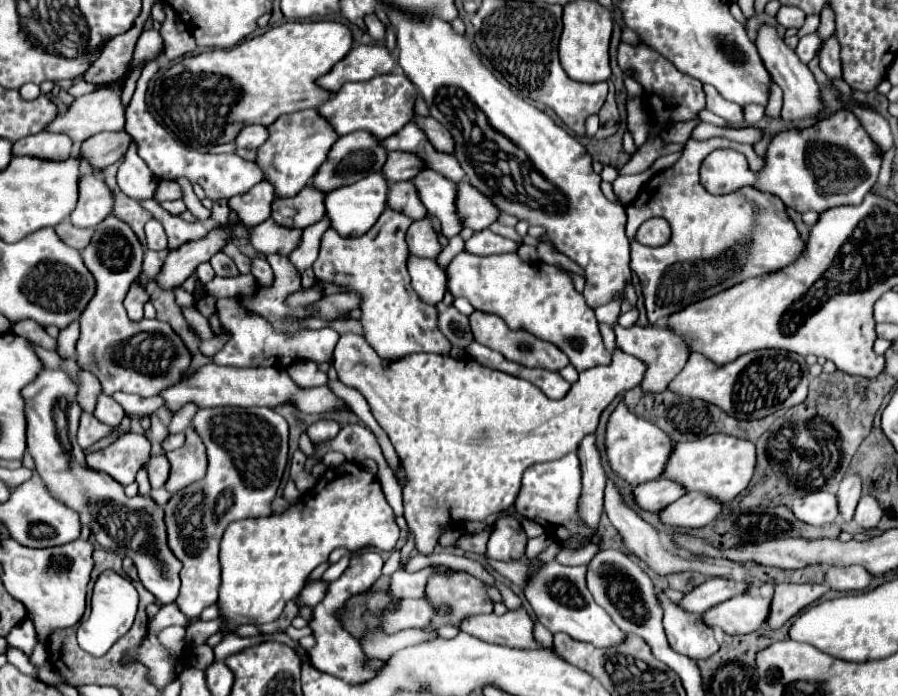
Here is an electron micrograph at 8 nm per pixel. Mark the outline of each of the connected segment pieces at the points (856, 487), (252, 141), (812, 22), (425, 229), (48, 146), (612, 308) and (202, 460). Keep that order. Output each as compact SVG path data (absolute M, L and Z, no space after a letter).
M847 475L837 491L837 503L839 503L839 515L841 525L849 525L855 513L855 507L861 499L861 479L857 475Z
M249 125L239 131L233 143L237 149L257 149L261 147L261 143L265 143L265 139L267 139L267 129L263 125Z
M809 15L809 17L805 19L805 25L797 31L797 37L801 39L801 37L805 37L805 35L809 35L809 33L815 33L815 31L817 31L817 25L819 25L819 15Z
M427 219L411 223L405 241L407 241L409 253L417 255L417 257L435 259L439 255L439 251L441 251L441 245L437 241L437 233L433 231L433 227L431 227L431 223Z
M41 131L13 143L13 155L33 155L39 159L69 159L71 139L61 133Z
M611 301L609 305L601 305L601 307L597 307L595 309L595 315L597 315L597 321L599 323L605 323L605 325L609 325L611 329L615 327L615 323L617 323L617 317L619 317L619 301Z
M187 427L185 431L187 441L183 447L169 451L167 459L171 463L171 475L169 481L165 483L167 491L179 491L189 487L189 483L195 483L205 477L207 469L207 455L205 455L205 445L201 443L201 437L193 427Z

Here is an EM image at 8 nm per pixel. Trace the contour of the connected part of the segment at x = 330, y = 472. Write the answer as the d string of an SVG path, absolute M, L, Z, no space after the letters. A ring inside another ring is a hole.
M351 461L339 467L327 467L321 481L285 513L241 519L227 527L219 551L223 583L217 599L221 617L227 623L223 631L231 631L241 623L275 621L285 603L301 593L307 575L325 563L337 547L345 547L351 553L367 545L393 551L397 539L399 527L395 513L377 477ZM243 617L249 621L243 621Z

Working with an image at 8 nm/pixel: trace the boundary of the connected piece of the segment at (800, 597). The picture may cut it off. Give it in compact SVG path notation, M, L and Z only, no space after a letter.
M785 583L775 585L771 611L765 625L771 629L779 629L803 607L817 601L827 589L829 589L827 585L807 585L807 583L805 585L785 585Z

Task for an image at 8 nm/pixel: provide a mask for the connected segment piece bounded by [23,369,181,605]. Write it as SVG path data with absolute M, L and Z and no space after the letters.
M43 369L39 377L23 389L27 417L27 451L35 461L35 471L43 479L47 491L79 513L81 525L89 527L97 545L133 559L139 579L161 605L177 599L181 561L169 551L163 507L149 495L127 497L121 483L103 471L85 467L85 453L77 443L77 427L81 407L75 401L77 387L63 371Z

